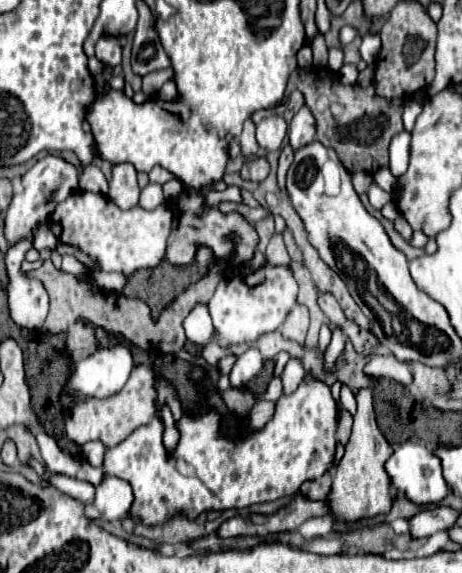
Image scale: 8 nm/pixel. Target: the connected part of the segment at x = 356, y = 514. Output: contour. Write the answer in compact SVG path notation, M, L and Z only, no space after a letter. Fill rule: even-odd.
M371 387L359 389L355 397L357 397L357 413L353 417L355 419L353 433L349 443L345 445L345 455L337 467L333 487L327 497L333 517L343 521L357 521L357 519L389 513L393 505L391 477L385 471L385 461L393 455L393 447L387 443L387 439L377 427Z

